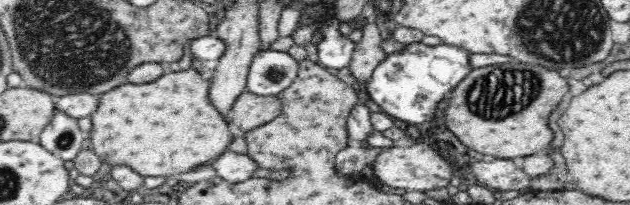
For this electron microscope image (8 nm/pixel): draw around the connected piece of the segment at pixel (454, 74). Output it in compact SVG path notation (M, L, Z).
M422 42L405 44L400 51L388 53L378 65L376 65L370 80L364 82L364 89L369 101L373 101L384 114L398 119L404 126L420 126L432 122L436 112L442 110L440 105L451 91L470 73L471 53L459 47L440 44L426 45Z

